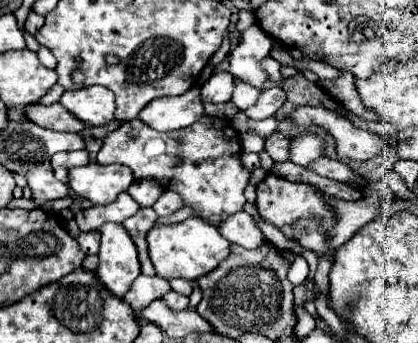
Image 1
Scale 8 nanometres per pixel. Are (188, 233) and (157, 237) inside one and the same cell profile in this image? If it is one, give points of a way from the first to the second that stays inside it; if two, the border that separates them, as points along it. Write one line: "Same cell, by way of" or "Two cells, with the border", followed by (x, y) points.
Same cell, by way of (173, 232)

